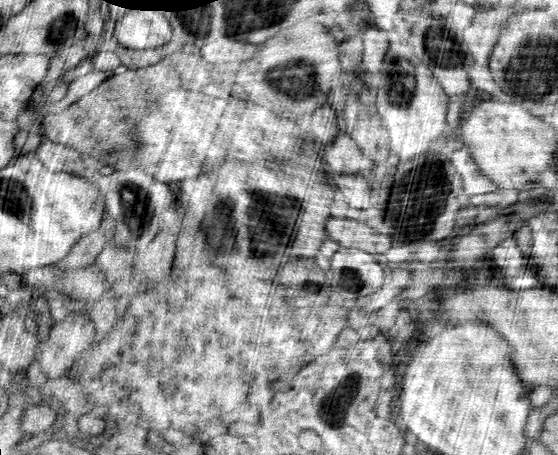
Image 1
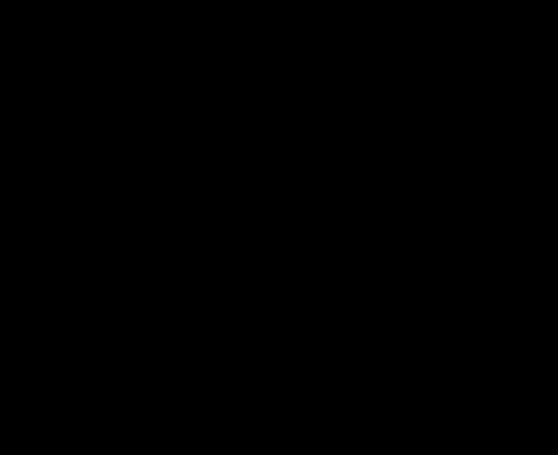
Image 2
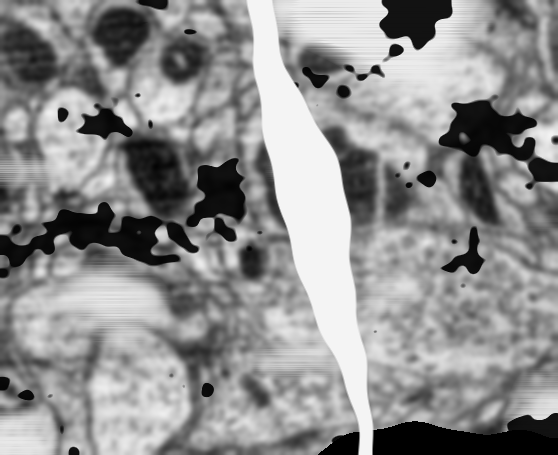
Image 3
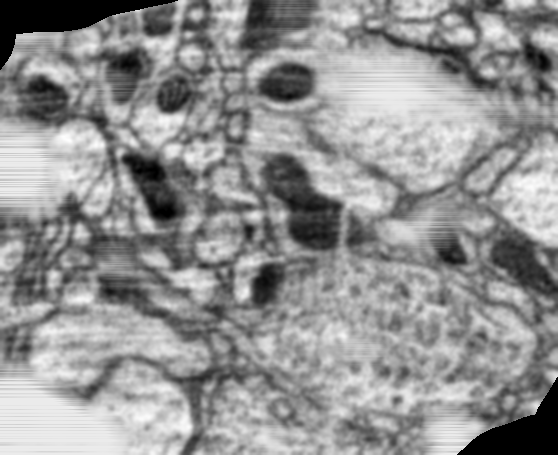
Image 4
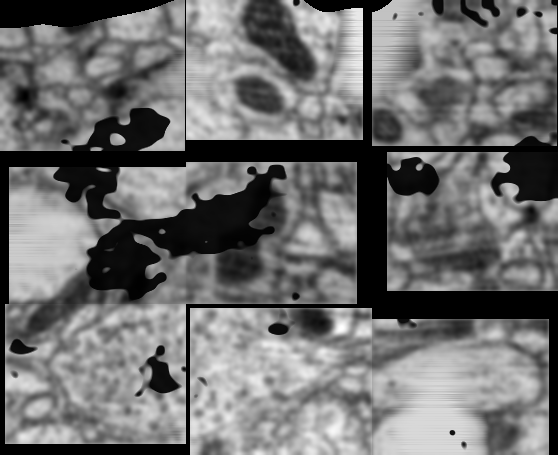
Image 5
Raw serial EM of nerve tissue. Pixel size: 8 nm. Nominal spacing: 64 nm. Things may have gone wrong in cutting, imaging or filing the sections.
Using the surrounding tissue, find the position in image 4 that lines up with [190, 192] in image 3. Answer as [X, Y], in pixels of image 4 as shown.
[189, 208]

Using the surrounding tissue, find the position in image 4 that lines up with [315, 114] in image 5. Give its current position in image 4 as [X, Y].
[232, 91]

